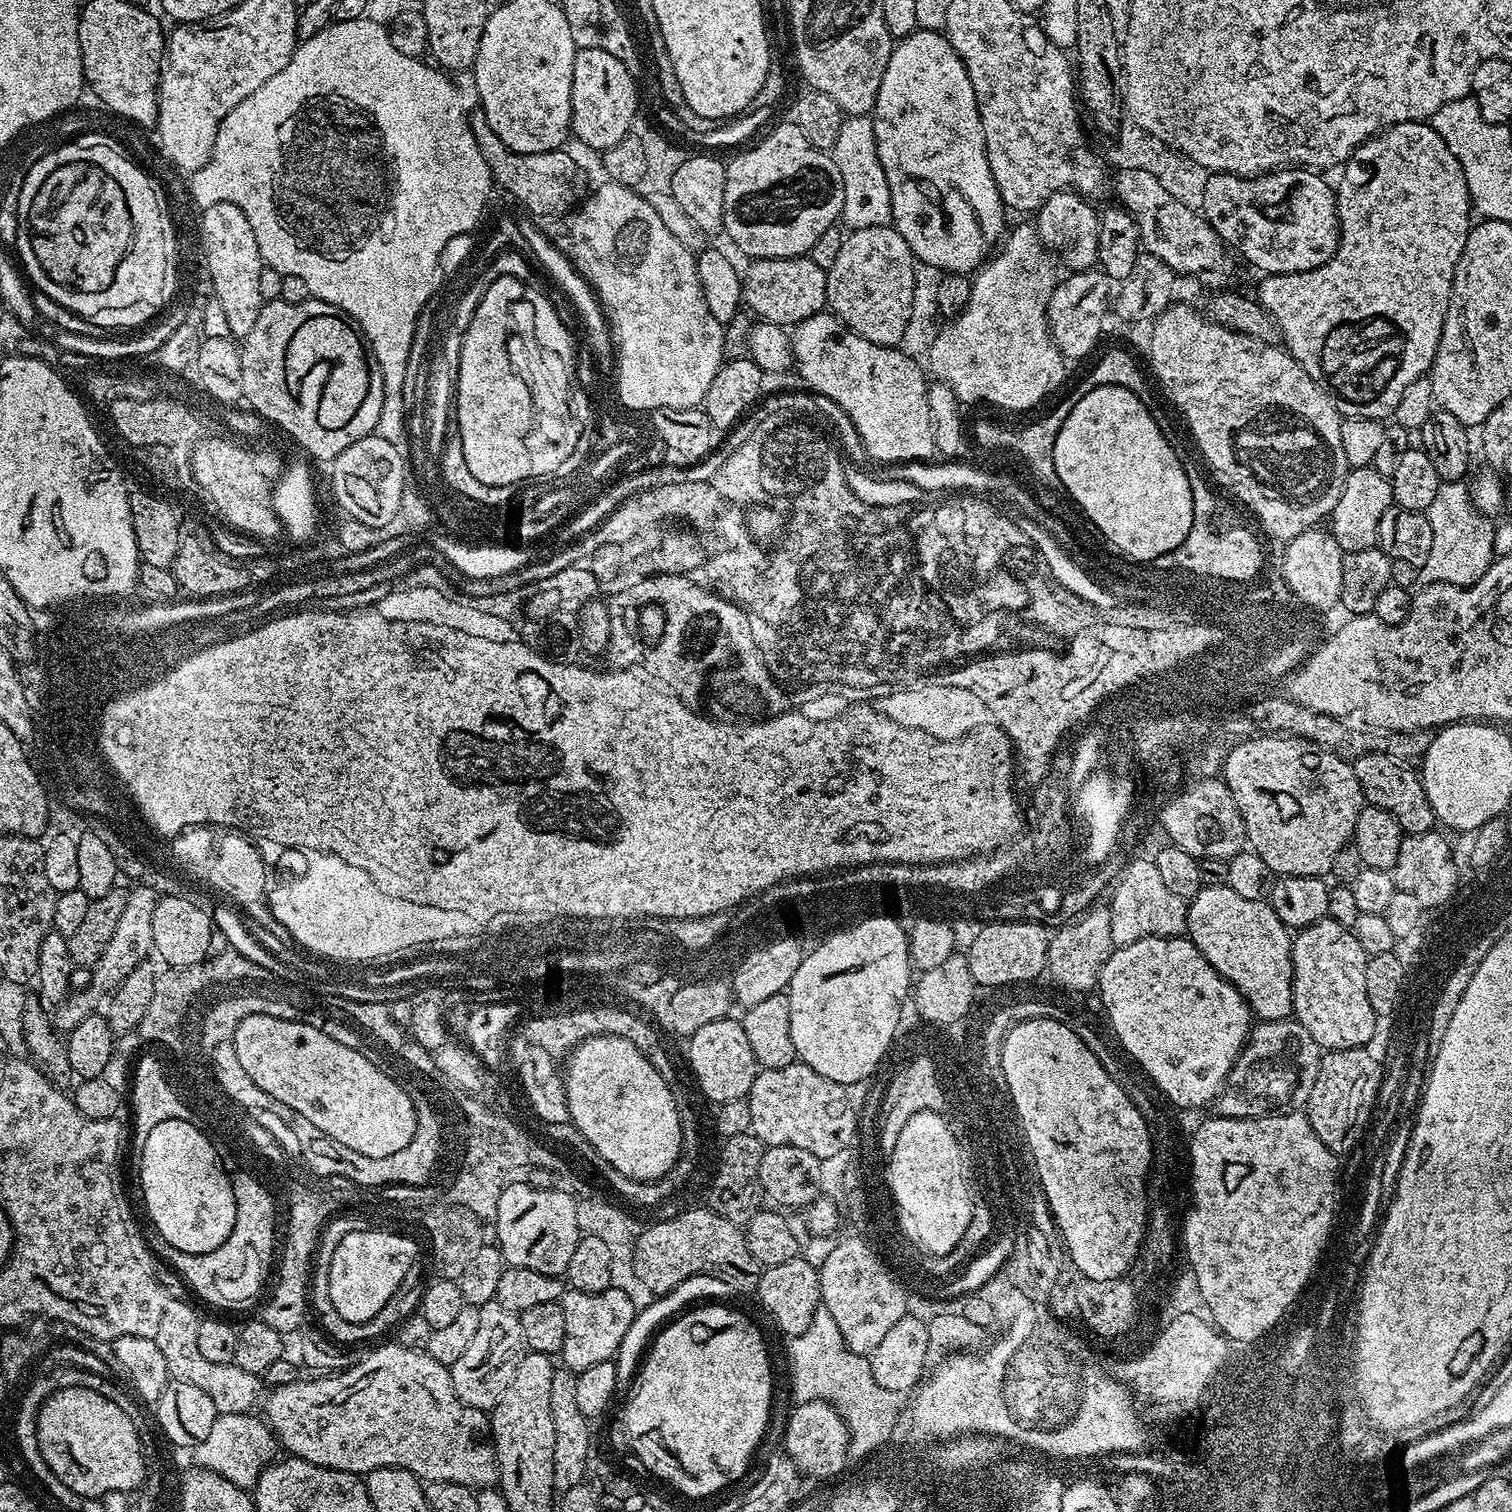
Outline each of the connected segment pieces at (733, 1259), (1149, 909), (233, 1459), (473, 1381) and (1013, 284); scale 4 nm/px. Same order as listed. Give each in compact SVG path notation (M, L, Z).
M701 1206L643 1229L633 1247L634 1274L646 1290L661 1297L692 1276L721 1276L733 1291L755 1293L762 1271L747 1249L743 1229L712 1209Z
M1129 859L1111 889L1110 938L1116 948L1151 936L1184 936L1188 931L1188 901L1162 883L1155 859Z
M217 1415L210 1434L194 1449L194 1456L196 1456L195 1463L199 1467L222 1474L222 1478L248 1490L255 1485L262 1470L277 1459L278 1441L272 1429L259 1415Z
M496 1299L479 1305L479 1309L478 1330L469 1348L462 1353L462 1358L450 1365L450 1371L454 1390L462 1402L475 1408L491 1410L500 1401L502 1394L506 1394L506 1386L514 1382L528 1347L517 1313L506 1310L506 1306L498 1306Z
M1031 223L1020 224L1011 232L1012 229L1003 237L1002 243L999 245L995 255L975 273L974 279L972 280L970 302L966 302L966 306L960 311L959 316L955 317L951 322L945 323L948 325L945 328L943 325L937 331L936 337L934 338L934 346L930 346L930 356L926 364L930 372L930 367L932 367L932 372L936 375L935 379L939 383L950 386L950 390L954 390L954 394L960 399L961 405L968 406L968 404L984 403L993 404L996 408L1005 408L1008 412L1024 412L1027 408L1032 408L1035 404L1042 403L1063 382L1066 358L1058 350L1058 346L1052 340L1052 332L1048 328L1048 303L1058 283L1058 275L1056 276L1057 265L1054 263L1053 253L1045 248L1044 243L1036 235L1036 229Z

